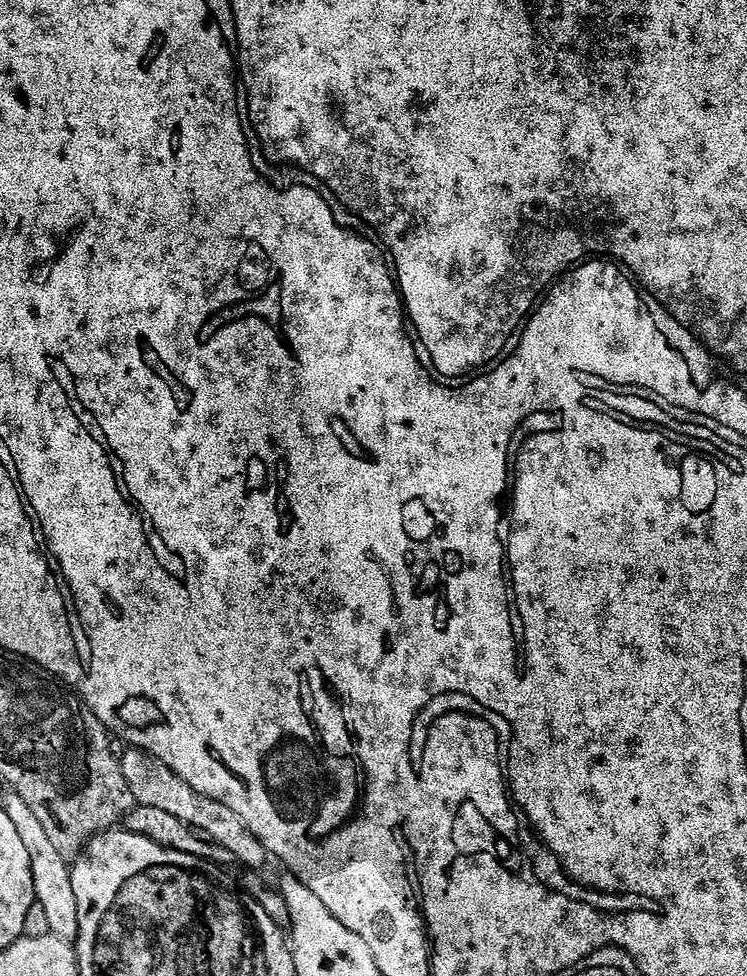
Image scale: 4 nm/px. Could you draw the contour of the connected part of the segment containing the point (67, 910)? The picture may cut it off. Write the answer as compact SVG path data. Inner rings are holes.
M9 792L4 800L2 800L2 807L4 807L7 814L10 815L10 820L14 822L19 836L29 844L33 854L32 868L37 901L40 906L44 906L44 914L50 926L49 931L53 935L62 937L64 940L74 942L79 934L79 908L73 888L69 861L67 861L58 848L50 842L45 827L42 826L37 816L30 810L20 795L15 792Z

